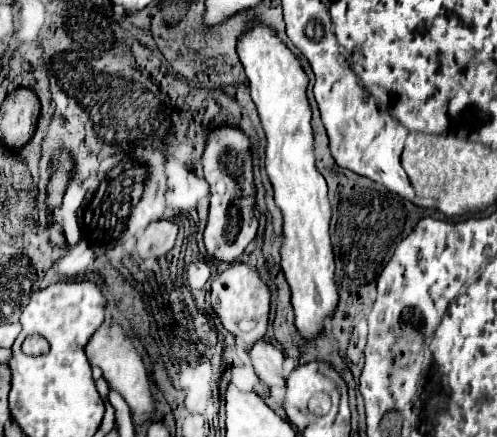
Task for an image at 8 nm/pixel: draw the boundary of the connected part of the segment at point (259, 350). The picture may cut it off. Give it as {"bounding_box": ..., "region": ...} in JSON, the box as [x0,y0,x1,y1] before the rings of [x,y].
{"bounding_box":[248,340,286,388],"region":[[[258,340],[254,342],[254,346],[250,348],[248,352],[250,356],[250,362],[254,366],[254,372],[256,376],[268,384],[268,386],[280,386],[284,388],[286,386],[286,380],[284,380],[284,370],[282,370],[282,362],[284,362],[284,354],[268,344],[266,340]]]}

